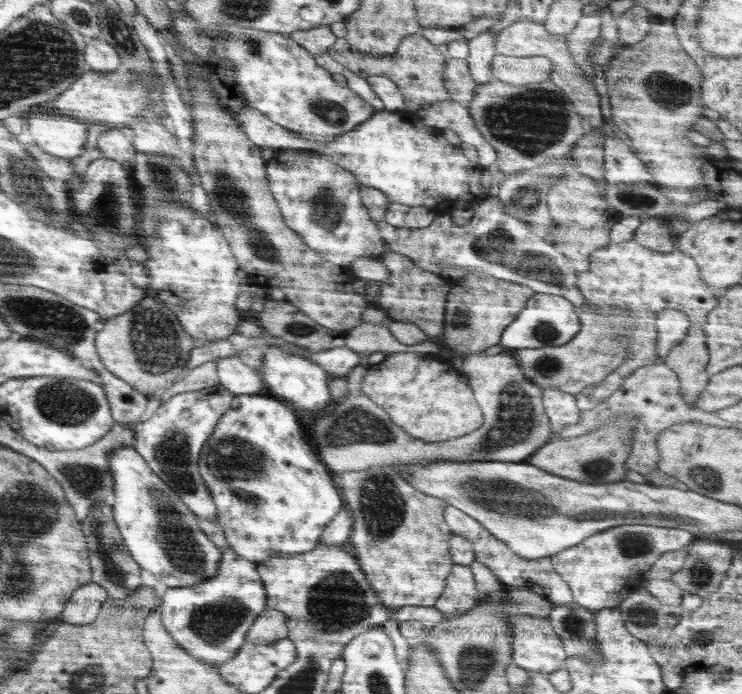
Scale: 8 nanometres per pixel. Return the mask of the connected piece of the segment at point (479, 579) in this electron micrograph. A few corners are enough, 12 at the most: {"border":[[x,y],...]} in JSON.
{"border":[[479,561],[470,564],[478,589],[478,604],[500,608],[512,587]]}

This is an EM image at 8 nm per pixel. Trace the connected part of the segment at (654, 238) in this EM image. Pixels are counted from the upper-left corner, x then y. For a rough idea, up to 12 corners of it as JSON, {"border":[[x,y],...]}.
{"border":[[660,218],[640,223],[633,237],[660,254],[676,250]]}

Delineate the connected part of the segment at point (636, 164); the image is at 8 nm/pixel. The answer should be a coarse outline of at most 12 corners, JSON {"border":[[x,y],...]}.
{"border":[[620,138],[604,142],[604,180],[612,187],[650,178]]}

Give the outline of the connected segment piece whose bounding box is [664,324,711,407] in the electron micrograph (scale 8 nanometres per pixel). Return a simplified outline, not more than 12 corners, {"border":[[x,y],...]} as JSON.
{"border":[[693,324],[664,363],[690,407],[711,377],[706,335]]}

